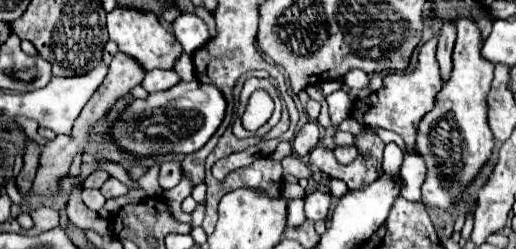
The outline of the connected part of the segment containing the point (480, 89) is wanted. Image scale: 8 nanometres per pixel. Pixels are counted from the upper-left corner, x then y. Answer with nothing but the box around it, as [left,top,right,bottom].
[418,17,494,209]

